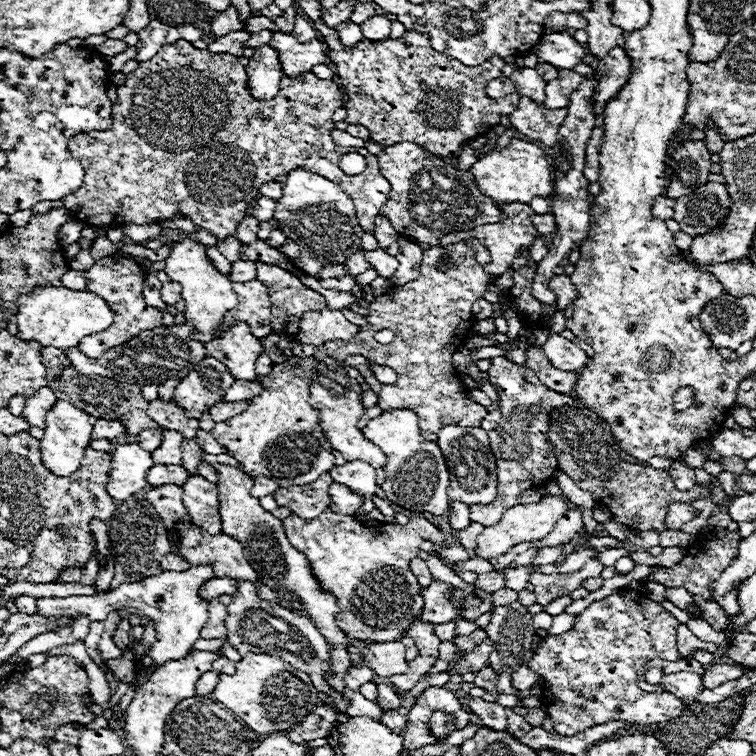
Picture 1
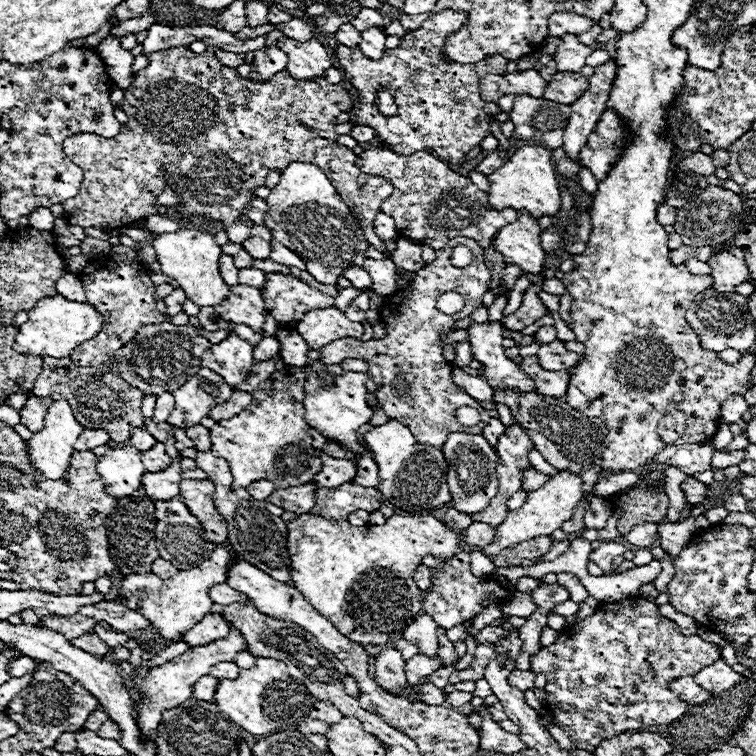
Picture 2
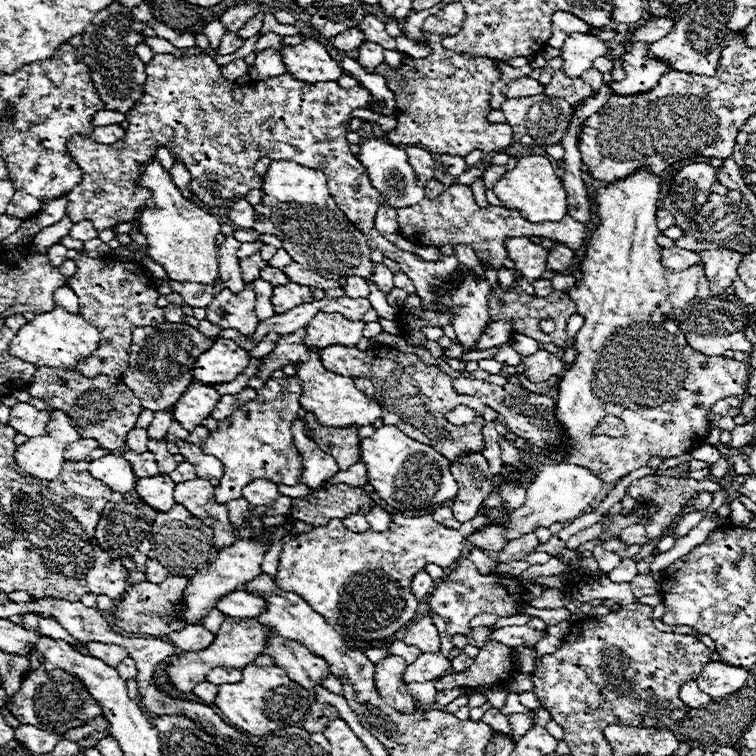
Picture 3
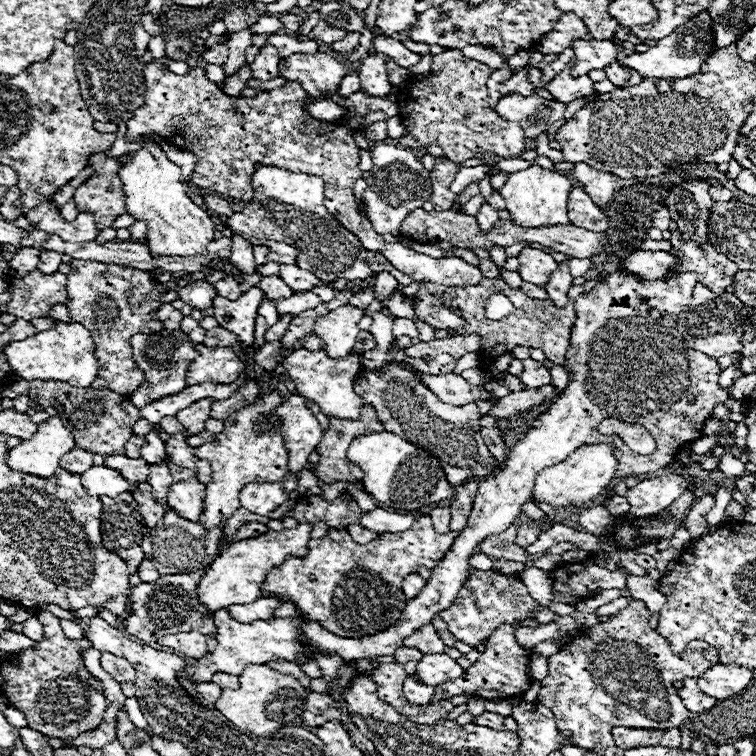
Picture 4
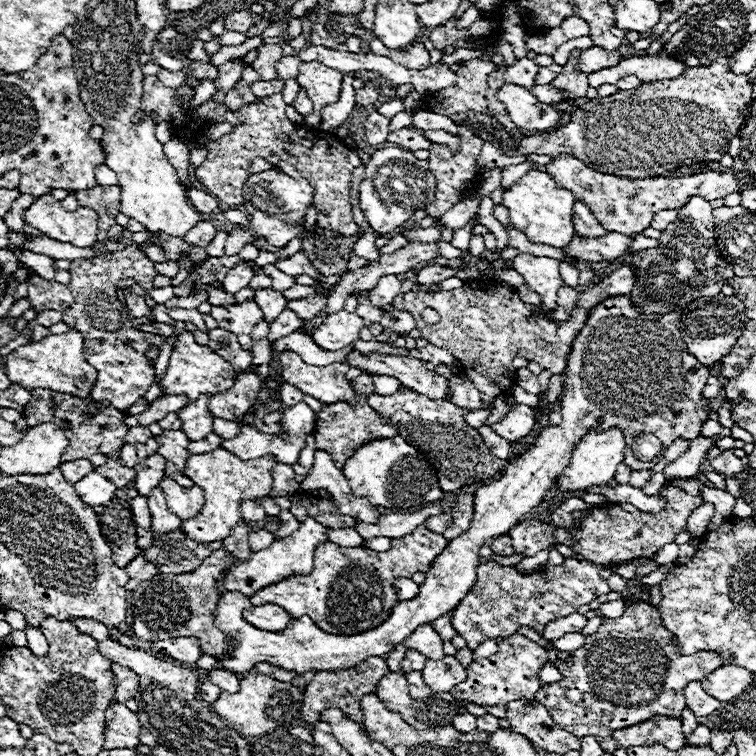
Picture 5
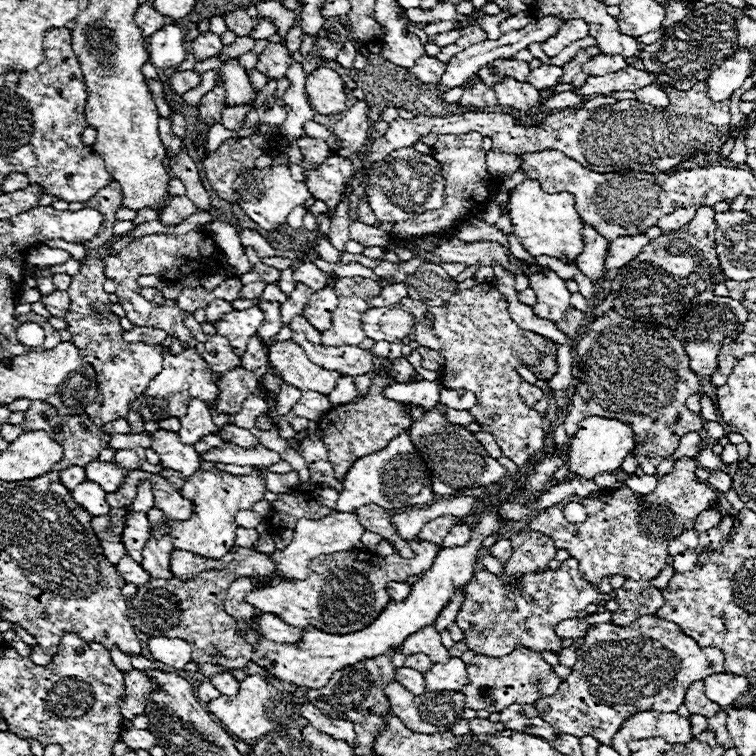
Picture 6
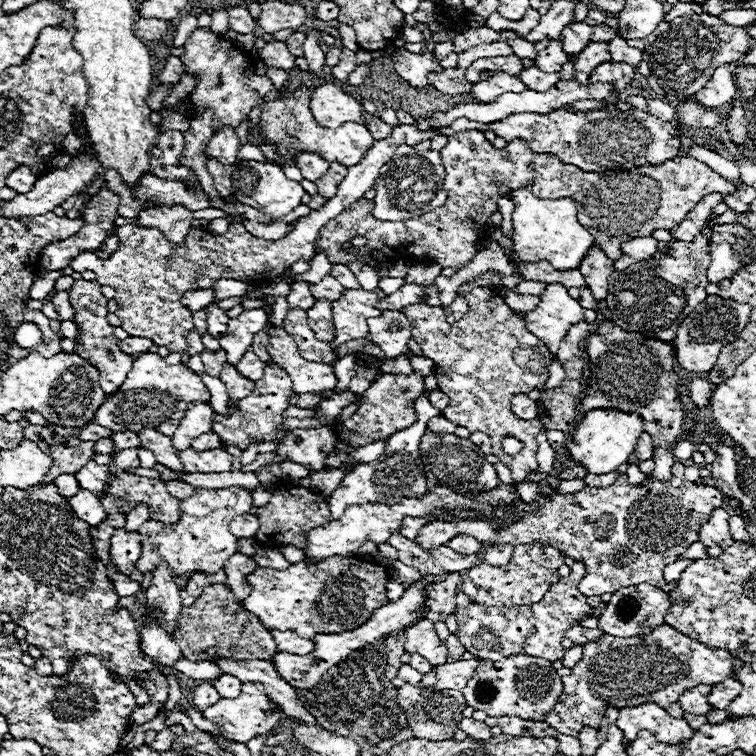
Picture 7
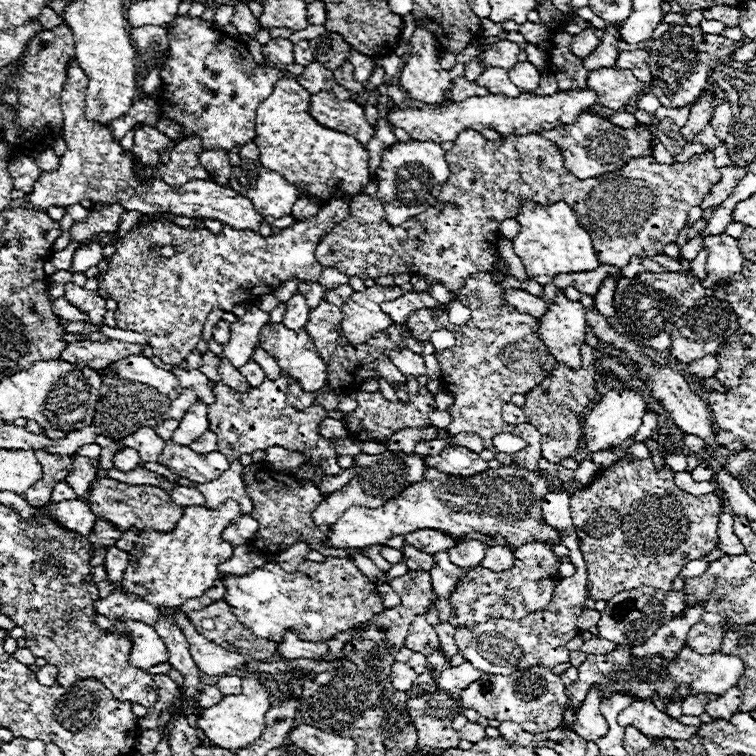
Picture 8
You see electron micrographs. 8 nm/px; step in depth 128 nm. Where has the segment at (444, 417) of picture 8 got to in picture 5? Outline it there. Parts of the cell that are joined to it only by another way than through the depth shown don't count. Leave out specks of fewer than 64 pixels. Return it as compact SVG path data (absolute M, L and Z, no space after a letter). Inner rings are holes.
M372 374L372 380L374 380L376 390L383 396L392 395L400 388L400 382L396 378L390 378L390 376L374 376ZM402 436L370 440L356 448L356 452L344 464L344 476L348 476L352 492L356 496L368 498L368 502L374 506L412 508L444 498L434 466L426 460L422 452L404 442Z

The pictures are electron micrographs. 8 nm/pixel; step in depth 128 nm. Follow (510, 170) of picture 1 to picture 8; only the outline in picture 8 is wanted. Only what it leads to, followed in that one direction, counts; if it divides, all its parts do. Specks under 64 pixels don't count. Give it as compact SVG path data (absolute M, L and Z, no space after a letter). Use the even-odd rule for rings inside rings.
M520 198L516 222L520 224L520 232L514 236L514 252L522 260L528 276L538 284L550 284L562 272L586 272L600 266L590 234L578 224L574 210L566 202L538 206L532 200Z

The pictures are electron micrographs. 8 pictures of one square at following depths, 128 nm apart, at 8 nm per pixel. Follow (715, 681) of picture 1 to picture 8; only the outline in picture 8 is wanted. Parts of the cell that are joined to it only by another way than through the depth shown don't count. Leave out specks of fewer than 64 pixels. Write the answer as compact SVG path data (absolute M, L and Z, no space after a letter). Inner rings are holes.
M734 686L728 692L724 692L722 696L718 696L716 700L712 700L706 706L706 712L712 718L730 718L732 714L738 712L738 706L740 704L742 704L742 692L740 692L738 686Z

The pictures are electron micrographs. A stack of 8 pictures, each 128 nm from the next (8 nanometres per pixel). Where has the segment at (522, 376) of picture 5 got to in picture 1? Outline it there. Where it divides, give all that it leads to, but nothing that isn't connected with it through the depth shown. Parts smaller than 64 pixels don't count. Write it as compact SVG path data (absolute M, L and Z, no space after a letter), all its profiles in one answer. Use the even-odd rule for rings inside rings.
M552 334L542 348L544 348L548 360L552 360L556 364L556 368L578 370L590 360L580 346L576 346L574 342L562 338L560 334Z

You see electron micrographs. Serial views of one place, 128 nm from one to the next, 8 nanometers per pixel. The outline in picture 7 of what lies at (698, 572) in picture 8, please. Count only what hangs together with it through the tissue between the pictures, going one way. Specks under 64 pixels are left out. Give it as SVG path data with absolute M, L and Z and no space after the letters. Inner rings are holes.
M681 559L675 563L667 565L664 569L664 578L667 583L670 581L675 581L680 578L680 574L685 570L690 564L694 562L690 559Z

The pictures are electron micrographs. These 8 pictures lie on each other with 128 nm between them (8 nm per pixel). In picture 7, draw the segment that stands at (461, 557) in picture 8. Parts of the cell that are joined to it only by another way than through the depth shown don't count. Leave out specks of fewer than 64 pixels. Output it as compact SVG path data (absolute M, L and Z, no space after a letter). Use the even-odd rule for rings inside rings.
M454 536L452 540L448 540L446 546L458 554L478 554L482 548L482 544L472 536Z

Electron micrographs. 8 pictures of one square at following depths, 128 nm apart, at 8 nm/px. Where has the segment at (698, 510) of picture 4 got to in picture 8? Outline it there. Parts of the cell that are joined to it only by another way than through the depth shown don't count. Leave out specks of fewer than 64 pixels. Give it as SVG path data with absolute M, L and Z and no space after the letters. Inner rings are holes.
M722 512L718 516L718 548L724 552L724 554L730 554L730 556L736 556L736 554L744 554L744 546L740 544L740 540L736 538L734 530L732 530L732 516Z

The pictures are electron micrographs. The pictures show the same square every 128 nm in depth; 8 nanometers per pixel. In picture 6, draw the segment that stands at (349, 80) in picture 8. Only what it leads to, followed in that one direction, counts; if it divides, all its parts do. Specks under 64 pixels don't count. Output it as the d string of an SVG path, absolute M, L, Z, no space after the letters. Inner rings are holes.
M348 40L348 42L344 44L344 48L338 52L338 64L342 64L344 68L352 68L352 62L354 62L356 54L358 54L358 50L356 50L354 42Z

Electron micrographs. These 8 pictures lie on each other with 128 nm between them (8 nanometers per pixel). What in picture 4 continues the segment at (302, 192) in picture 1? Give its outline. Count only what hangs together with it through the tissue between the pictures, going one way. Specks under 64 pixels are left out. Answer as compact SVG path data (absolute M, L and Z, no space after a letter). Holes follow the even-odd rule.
M260 166L252 176L252 186L256 186L256 196L238 212L232 220L242 220L240 230L234 232L246 238L266 238L276 242L286 242L298 248L306 258L298 258L298 266L312 272L320 280L356 280L374 274L370 268L362 242L352 236L338 220L330 216L324 208L324 180L320 176L290 172L276 166Z

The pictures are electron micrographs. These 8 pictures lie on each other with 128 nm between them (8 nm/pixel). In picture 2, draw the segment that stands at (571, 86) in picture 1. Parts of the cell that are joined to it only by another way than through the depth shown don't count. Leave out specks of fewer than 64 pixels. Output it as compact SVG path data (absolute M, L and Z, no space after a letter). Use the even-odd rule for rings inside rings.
M558 72L544 90L544 100L552 100L558 104L572 104L576 102L582 92L588 88L588 80L580 74Z

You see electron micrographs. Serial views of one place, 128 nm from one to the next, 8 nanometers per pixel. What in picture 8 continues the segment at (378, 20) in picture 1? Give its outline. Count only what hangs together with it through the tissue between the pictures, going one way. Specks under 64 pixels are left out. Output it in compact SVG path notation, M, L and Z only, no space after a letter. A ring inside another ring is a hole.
M282 76L276 88L256 112L256 138L260 150L260 164L280 172L290 184L304 186L304 194L316 194L328 202L336 188L344 192L358 192L368 180L368 150L350 134L320 126L308 112L310 92L300 88L296 78Z

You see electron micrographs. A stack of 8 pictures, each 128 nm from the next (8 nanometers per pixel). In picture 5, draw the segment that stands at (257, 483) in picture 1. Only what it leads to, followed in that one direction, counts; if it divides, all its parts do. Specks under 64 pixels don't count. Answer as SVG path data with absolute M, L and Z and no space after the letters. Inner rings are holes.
M276 464L276 468L272 470L272 478L274 478L274 488L268 494L272 500L278 496L294 496L300 490L300 484L294 480L294 470L288 464ZM242 500L240 510L242 510L242 518L248 520L248 522L258 522L266 516L264 508L256 500Z

